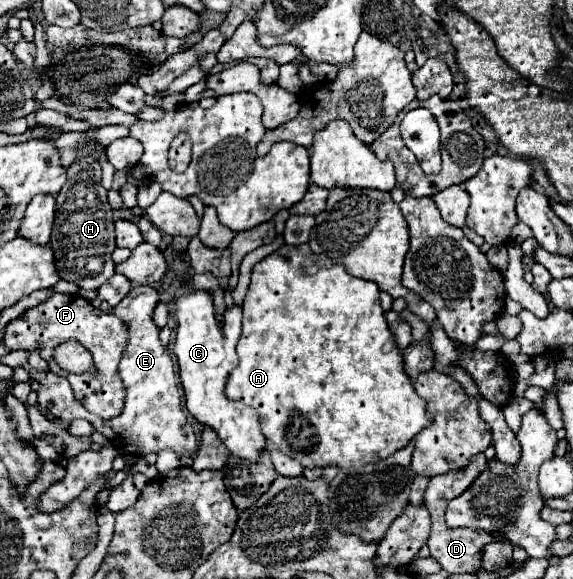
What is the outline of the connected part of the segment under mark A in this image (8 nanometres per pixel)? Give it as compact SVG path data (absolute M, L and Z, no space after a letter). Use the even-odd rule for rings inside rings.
M284 245L276 253L268 255L266 259L262 259L260 263L254 265L252 283L250 283L250 289L248 289L246 301L244 301L242 337L238 341L240 363L232 371L232 377L228 377L226 393L228 393L228 399L242 401L244 405L254 407L260 415L262 431L268 437L268 441L272 441L284 455L300 461L308 469L334 465L334 467L340 467L346 471L346 469L362 467L366 463L376 463L376 461L386 459L386 457L394 455L396 451L404 449L410 443L410 439L414 439L424 427L428 427L432 423L432 419L426 415L426 401L414 391L412 381L404 371L402 351L386 323L378 295L380 295L380 289L372 281L348 275L342 265L332 263L330 257L326 257L326 255L314 255L308 245L300 245L300 247Z

